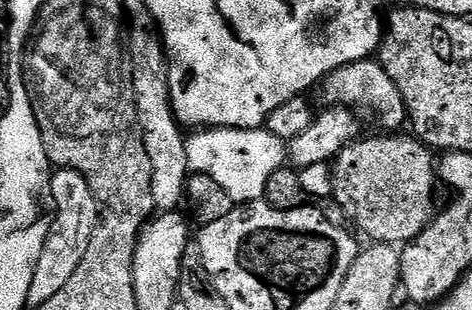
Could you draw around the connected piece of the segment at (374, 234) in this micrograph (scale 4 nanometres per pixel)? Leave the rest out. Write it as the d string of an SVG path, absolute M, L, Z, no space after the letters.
M383 136L387 138L371 138L356 140L345 147L333 160L331 166L331 188L333 202L336 202L351 217L351 222L372 243L385 246L402 247L412 242L435 217L435 186L437 187L437 166L431 157L432 151L424 146L418 138L395 138L399 136Z

